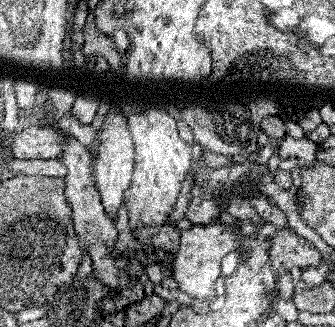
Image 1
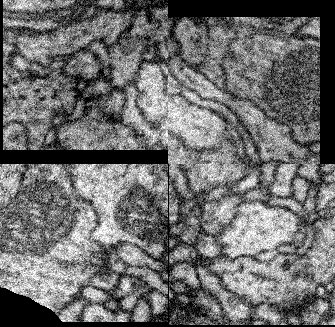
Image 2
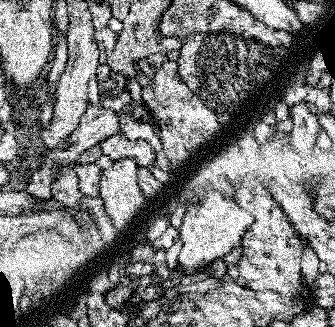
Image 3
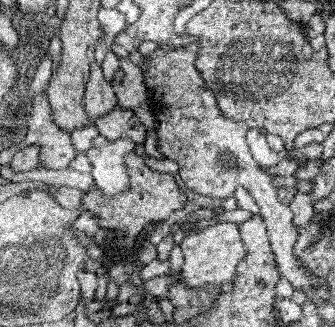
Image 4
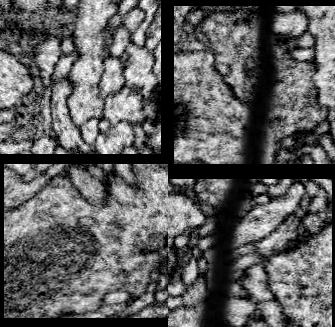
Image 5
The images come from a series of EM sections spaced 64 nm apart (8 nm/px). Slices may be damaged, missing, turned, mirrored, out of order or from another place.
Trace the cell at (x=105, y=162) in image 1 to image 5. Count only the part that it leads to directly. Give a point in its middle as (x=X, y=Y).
(x=108, y=146)

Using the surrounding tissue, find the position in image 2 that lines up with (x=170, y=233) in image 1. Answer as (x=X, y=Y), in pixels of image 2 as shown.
(x=253, y=193)

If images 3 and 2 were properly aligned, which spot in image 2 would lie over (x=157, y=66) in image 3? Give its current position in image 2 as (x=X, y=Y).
(x=60, y=118)

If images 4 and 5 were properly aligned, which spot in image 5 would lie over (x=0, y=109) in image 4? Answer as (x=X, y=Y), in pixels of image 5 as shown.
(x=23, y=101)

